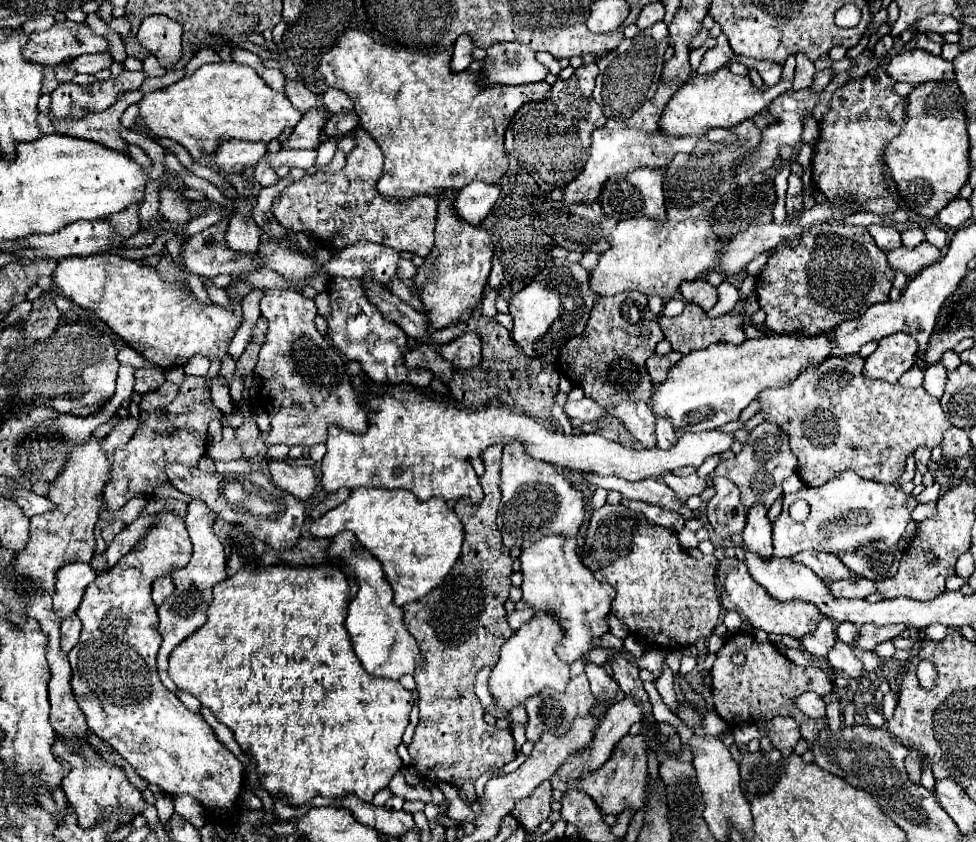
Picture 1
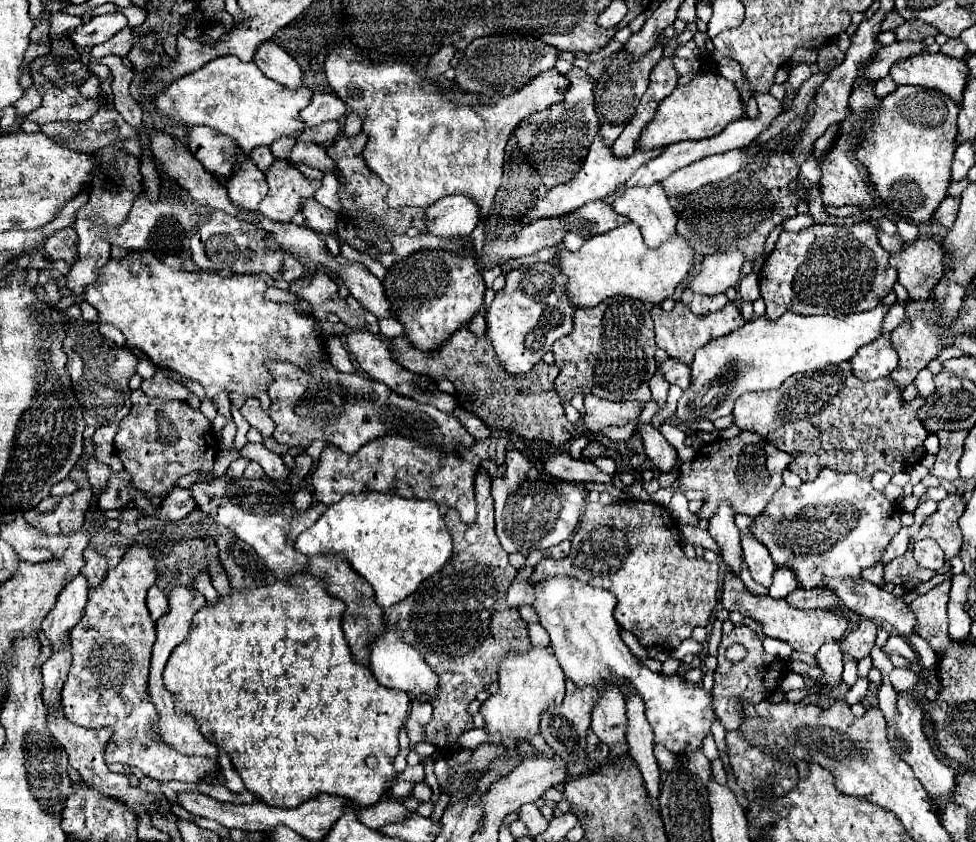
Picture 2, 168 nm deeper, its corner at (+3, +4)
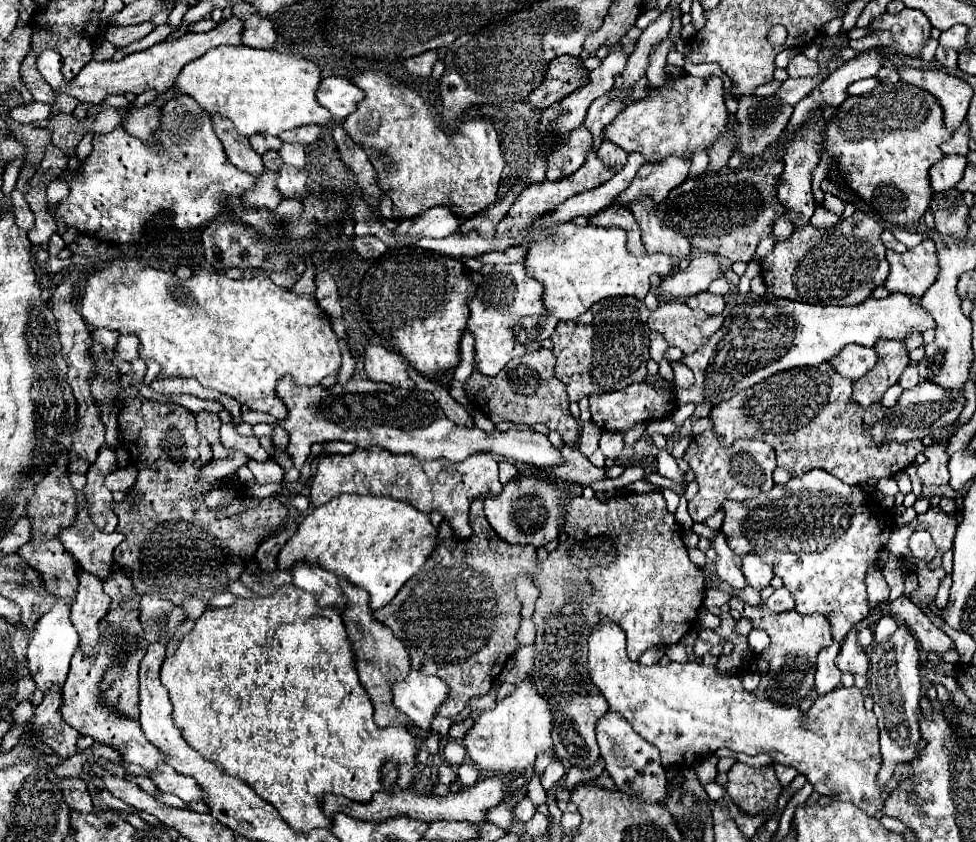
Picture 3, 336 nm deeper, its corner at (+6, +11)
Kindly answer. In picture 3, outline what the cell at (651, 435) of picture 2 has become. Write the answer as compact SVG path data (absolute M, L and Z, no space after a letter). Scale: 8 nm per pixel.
M662 451L656 459L656 467L658 467L658 473L676 481L676 483L684 483L684 471L678 467L676 459L668 453L668 451Z

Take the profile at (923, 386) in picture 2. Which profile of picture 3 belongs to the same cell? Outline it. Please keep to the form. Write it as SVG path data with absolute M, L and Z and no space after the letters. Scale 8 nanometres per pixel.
M908 365L908 367L904 369L904 373L902 373L902 377L898 379L898 385L900 385L902 389L912 389L912 387L916 387L918 383L920 383L920 377L918 377L916 365Z

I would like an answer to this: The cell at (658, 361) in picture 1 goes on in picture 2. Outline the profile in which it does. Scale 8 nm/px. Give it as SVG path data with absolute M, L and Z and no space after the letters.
M667 358L657 364L657 370L665 376L669 384L677 384L683 390L689 386L689 366L679 362L677 358Z

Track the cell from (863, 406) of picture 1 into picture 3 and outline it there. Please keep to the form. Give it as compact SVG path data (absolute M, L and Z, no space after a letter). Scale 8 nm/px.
M828 363L810 369L790 369L776 373L774 377L768 377L766 381L760 381L758 385L752 385L746 391L738 391L728 401L718 403L710 411L708 419L712 421L712 431L716 433L716 437L720 437L720 441L726 445L732 445L736 439L758 439L772 445L772 449L776 451L778 467L790 471L794 477L800 477L814 467L828 471L846 485L858 485L872 477L894 477L904 467L910 467L916 455L924 453L924 445L916 439L904 447L894 441L886 443L884 447L876 447L874 441L864 435L864 429L866 425L872 425L882 419L886 407L876 403L868 409L862 409L858 403L852 401L852 385L854 383L850 379L838 375Z

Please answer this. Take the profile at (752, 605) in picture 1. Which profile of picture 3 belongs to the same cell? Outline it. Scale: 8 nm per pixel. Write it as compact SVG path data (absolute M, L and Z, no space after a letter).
M734 597L730 599L730 609L736 609L742 617L746 617L752 627L762 629L770 635L770 645L762 651L762 657L768 661L768 699L776 705L798 705L800 699L804 699L814 685L814 669L816 659L826 645L832 643L830 623L822 615L800 615L796 611L784 611L778 615L770 615L762 611L760 607L750 607L742 599Z

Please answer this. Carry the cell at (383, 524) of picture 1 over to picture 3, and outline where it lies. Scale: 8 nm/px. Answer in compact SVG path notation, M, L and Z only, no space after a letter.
M340 495L330 503L316 507L296 529L296 533L286 541L278 553L278 569L292 569L296 563L316 563L326 571L332 571L354 587L368 591L372 611L378 611L382 605L388 605L398 589L418 573L424 561L430 557L436 545L436 529L430 525L428 515L416 511L404 501L392 497L374 497L374 495Z

